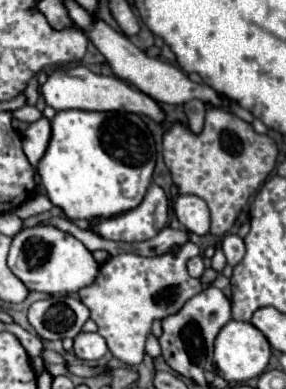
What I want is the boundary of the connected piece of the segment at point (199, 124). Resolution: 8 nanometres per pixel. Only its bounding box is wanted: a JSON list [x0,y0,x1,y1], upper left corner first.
[184,100,206,134]

